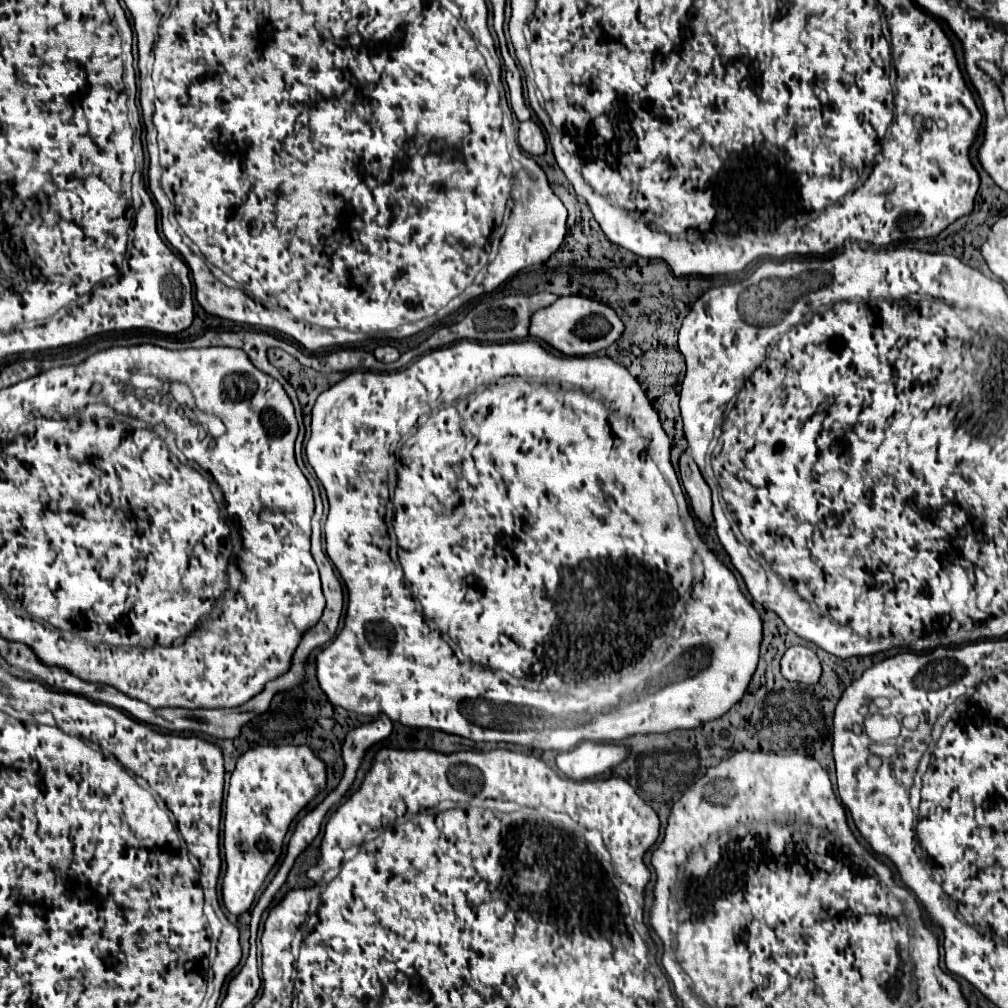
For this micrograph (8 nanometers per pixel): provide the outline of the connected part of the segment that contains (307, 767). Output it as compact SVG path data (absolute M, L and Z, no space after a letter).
M257 746L247 750L231 774L231 786L225 804L225 830L223 848L227 870L223 876L223 904L233 914L239 916L247 912L255 900L255 894L263 886L267 874L283 854L285 834L295 820L295 816L327 786L327 766L319 760L309 746Z

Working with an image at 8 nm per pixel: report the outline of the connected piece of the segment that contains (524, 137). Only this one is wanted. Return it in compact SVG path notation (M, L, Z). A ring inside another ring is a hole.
M533 120L521 122L521 126L519 126L519 146L531 156L541 156L546 151L547 138L537 122L533 122Z

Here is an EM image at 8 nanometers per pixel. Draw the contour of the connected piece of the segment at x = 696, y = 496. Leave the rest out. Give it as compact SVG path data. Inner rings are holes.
M681 452L679 458L679 472L681 472L681 480L683 486L691 498L691 506L695 516L703 522L703 524L711 524L711 490L707 486L707 482L703 480L697 464L693 462L693 458L689 456L689 452Z

